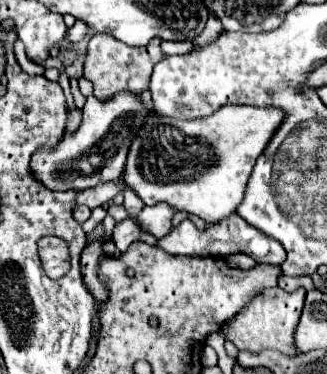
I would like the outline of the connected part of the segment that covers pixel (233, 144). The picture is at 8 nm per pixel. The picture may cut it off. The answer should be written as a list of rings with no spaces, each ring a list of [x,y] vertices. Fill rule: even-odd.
[[[225,105],[211,117],[189,121],[153,113],[131,143],[125,183],[145,205],[165,201],[177,211],[193,213],[207,223],[219,223],[237,211],[255,161],[265,151],[283,119],[285,115],[279,107],[245,105]]]

